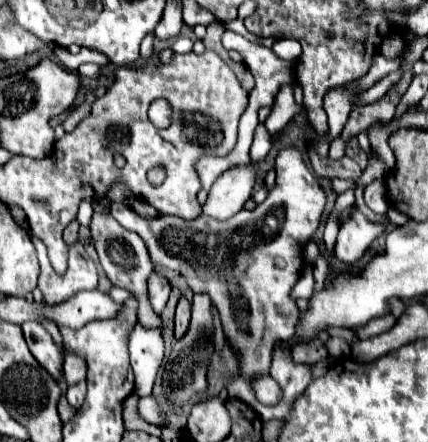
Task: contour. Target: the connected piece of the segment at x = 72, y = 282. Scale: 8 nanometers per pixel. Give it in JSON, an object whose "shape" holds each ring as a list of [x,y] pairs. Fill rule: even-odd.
{"shape":[[[28,231],[28,235],[34,241],[34,247],[38,251],[40,269],[42,269],[40,279],[38,279],[38,289],[42,291],[44,301],[48,305],[62,303],[74,297],[74,293],[78,291],[92,291],[98,287],[96,265],[90,259],[90,255],[84,251],[82,243],[74,243],[70,247],[70,267],[64,275],[58,275],[48,261],[46,245],[42,245],[42,241],[38,241],[38,237],[32,235],[32,231]]]}

